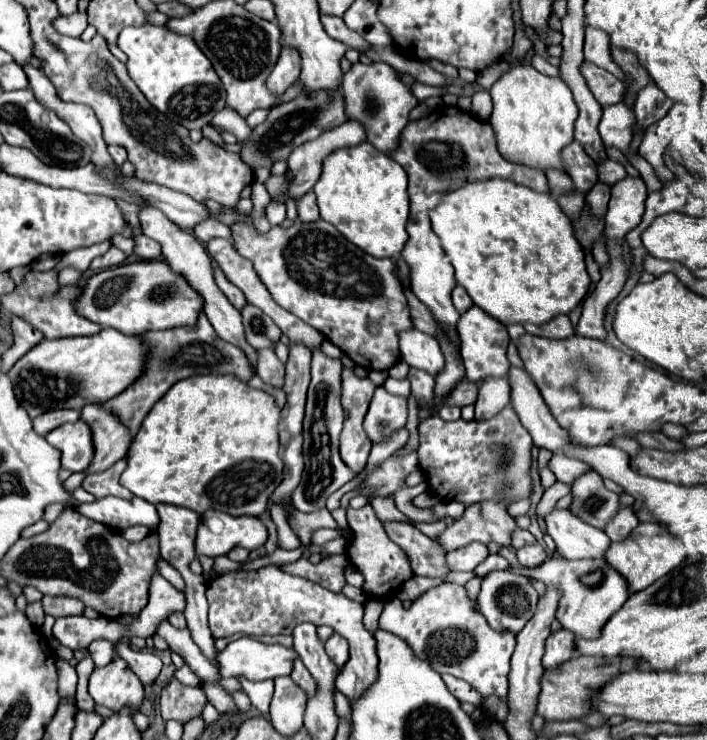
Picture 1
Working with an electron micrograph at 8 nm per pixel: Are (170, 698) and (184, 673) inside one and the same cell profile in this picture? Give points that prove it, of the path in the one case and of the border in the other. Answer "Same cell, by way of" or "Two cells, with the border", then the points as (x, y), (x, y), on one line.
Two cells, with the border (174, 678), (178, 679), (181, 683), (183, 683), (183, 685), (202, 688)

